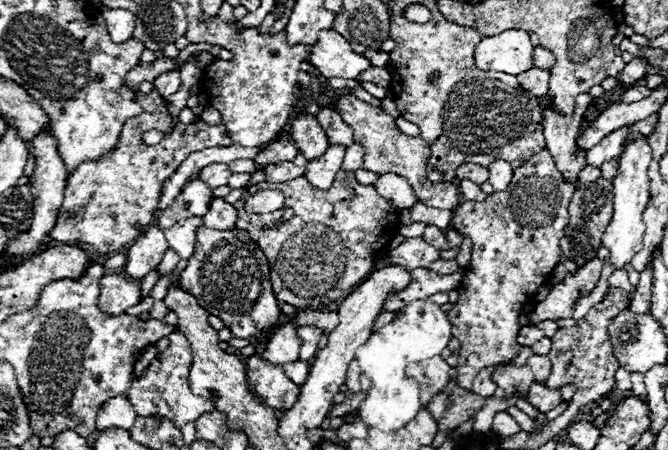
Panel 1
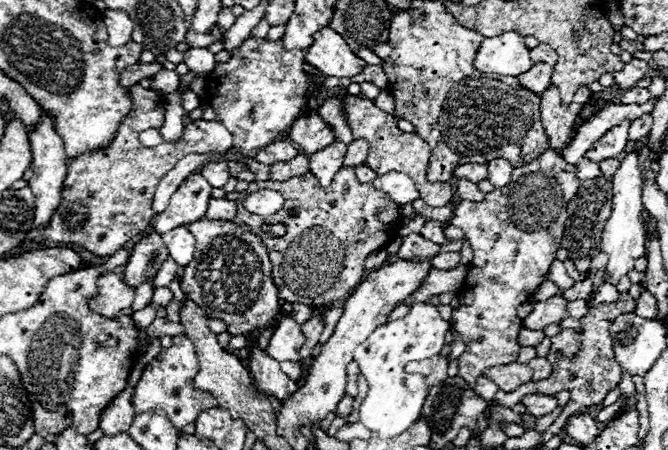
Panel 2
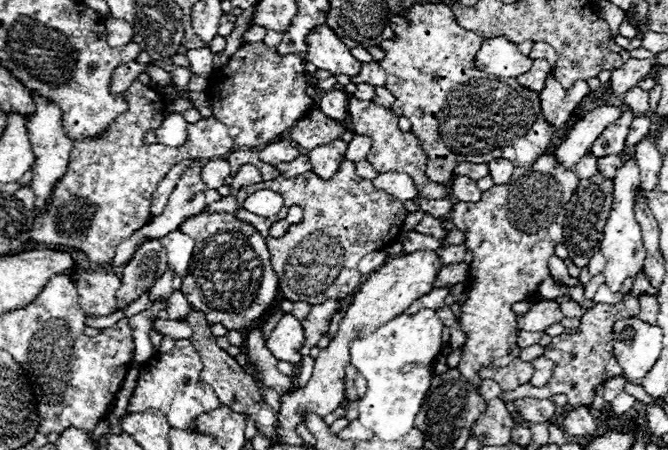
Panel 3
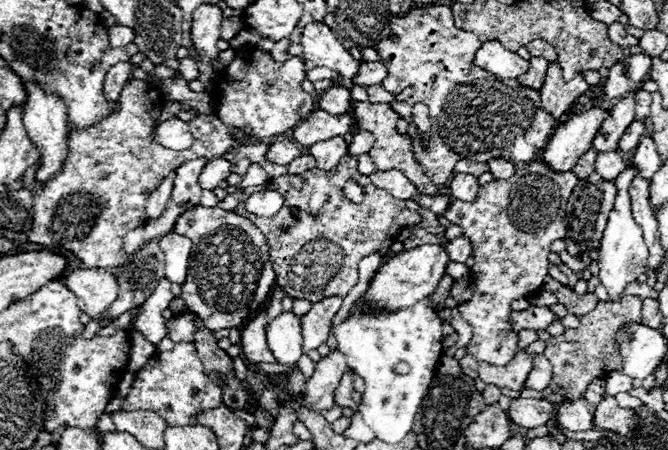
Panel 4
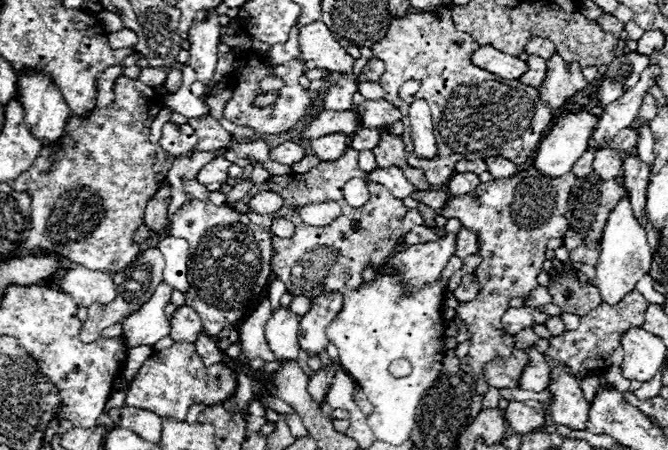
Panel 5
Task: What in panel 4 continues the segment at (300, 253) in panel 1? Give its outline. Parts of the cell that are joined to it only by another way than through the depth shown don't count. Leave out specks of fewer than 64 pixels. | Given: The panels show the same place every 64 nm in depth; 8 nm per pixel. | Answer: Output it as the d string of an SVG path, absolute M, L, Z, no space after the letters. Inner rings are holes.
M346 154L346 158L342 158L342 162L338 162L330 174L322 174L318 168L314 168L310 174L298 174L298 178L284 174L268 180L262 186L246 188L244 196L250 196L258 190L276 190L284 196L284 206L272 218L260 218L246 212L244 202L240 202L234 210L236 214L252 220L262 230L270 246L270 262L276 270L276 282L284 294L294 300L310 300L314 304L330 296L344 298L348 290L358 284L358 262L372 252L386 256L402 228L412 228L420 222L418 212L408 210L402 200L390 196L382 188L376 188L368 176L362 176L356 168L356 162L358 158L350 158ZM348 180L360 184L364 192L364 200L360 204L354 204L346 198L344 184ZM292 206L300 208L298 220L290 216ZM328 242L334 242L340 248L330 248Z

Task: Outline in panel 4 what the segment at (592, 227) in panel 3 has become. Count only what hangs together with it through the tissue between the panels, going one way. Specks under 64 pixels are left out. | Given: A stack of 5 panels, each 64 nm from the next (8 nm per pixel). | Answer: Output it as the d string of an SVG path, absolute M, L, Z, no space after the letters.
M596 172L578 182L578 186L572 190L572 196L566 204L566 238L564 238L564 242L566 242L566 250L570 256L598 250L602 232L608 222L608 214L614 206L614 198L616 198L614 182L602 180L600 174L596 174Z

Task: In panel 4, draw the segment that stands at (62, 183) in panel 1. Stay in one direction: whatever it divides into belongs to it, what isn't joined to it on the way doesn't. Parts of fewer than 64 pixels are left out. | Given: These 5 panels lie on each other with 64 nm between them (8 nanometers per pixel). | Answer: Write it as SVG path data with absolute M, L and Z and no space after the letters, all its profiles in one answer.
M30 82L24 84L24 88L28 92L28 102L24 104L24 126L26 126L30 140L34 142L34 146L40 152L40 168L36 170L34 178L38 184L46 184L54 174L58 174L62 170L62 164L68 158L70 128L68 128L68 120L66 120L66 106L58 96L48 96Z

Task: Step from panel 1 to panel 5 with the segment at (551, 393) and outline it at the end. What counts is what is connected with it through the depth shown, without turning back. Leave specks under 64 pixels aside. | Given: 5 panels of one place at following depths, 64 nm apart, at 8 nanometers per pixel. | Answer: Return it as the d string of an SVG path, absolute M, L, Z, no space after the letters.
M524 400L524 402L510 402L510 406L504 410L506 424L512 428L514 434L526 434L538 426L544 426L546 422L546 404L536 400Z

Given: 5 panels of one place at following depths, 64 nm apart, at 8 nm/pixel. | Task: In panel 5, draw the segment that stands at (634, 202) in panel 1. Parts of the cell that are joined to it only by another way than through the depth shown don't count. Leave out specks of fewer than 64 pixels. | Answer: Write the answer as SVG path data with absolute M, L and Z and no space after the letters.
M624 196L618 202L618 206L610 212L610 218L606 222L604 236L600 242L600 256L596 264L596 286L602 294L602 300L610 306L618 304L628 292L632 292L634 284L650 272L650 264L652 264L652 252L648 246L646 232L632 214L630 198Z

